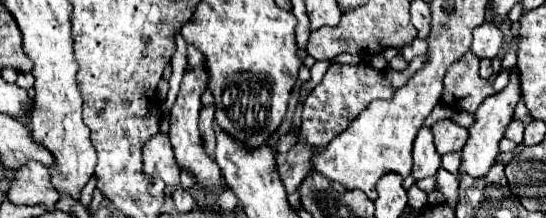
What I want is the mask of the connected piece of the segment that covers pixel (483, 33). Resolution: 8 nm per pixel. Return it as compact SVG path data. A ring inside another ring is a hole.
M485 22L485 26L479 26L473 30L473 42L471 42L469 52L475 54L479 60L481 58L495 58L501 50L501 44L503 44L501 30L497 26Z

